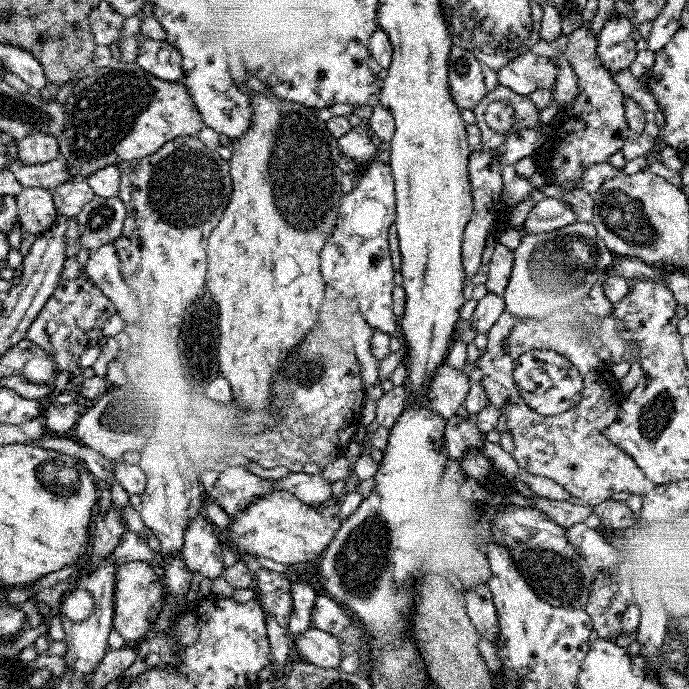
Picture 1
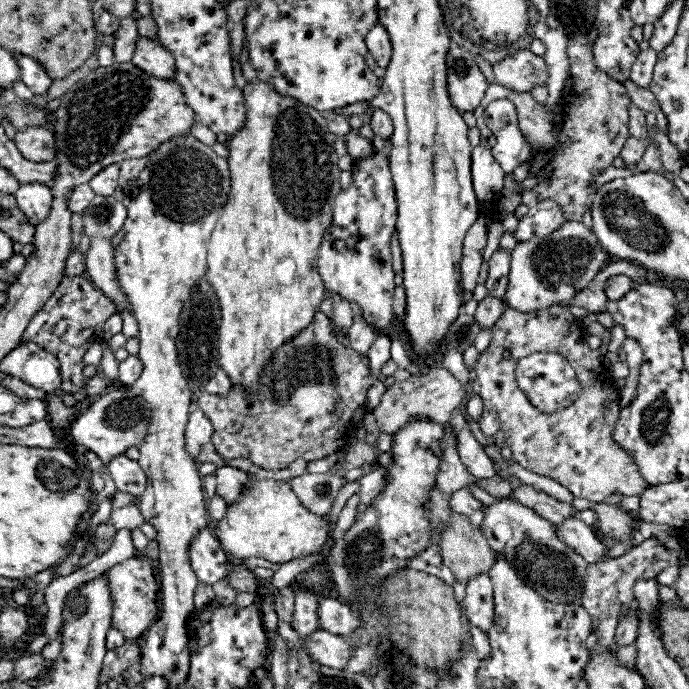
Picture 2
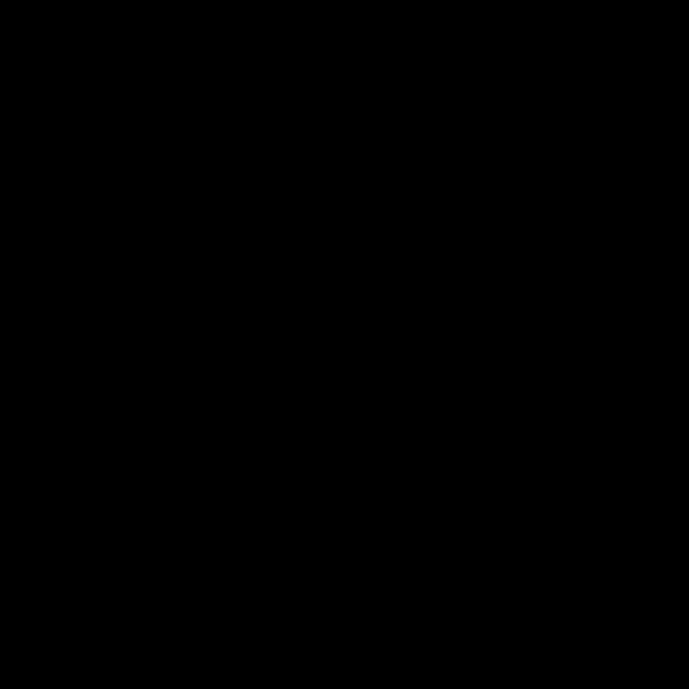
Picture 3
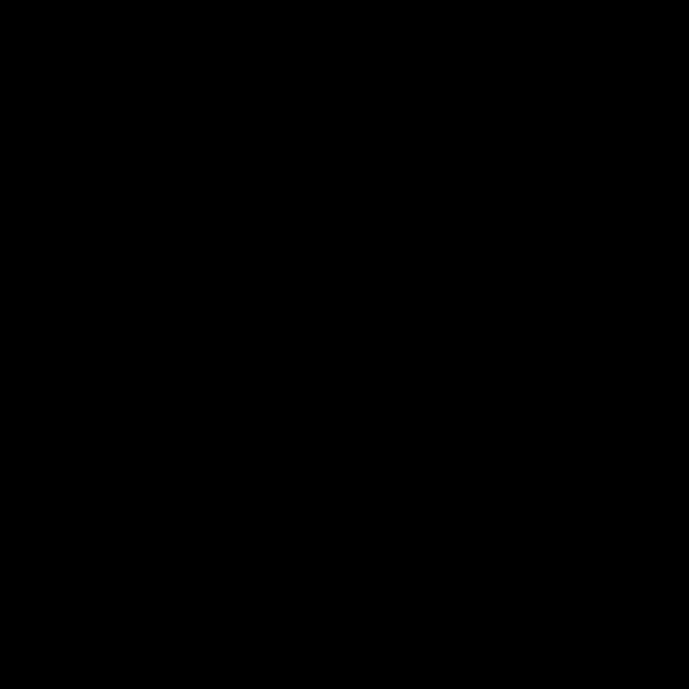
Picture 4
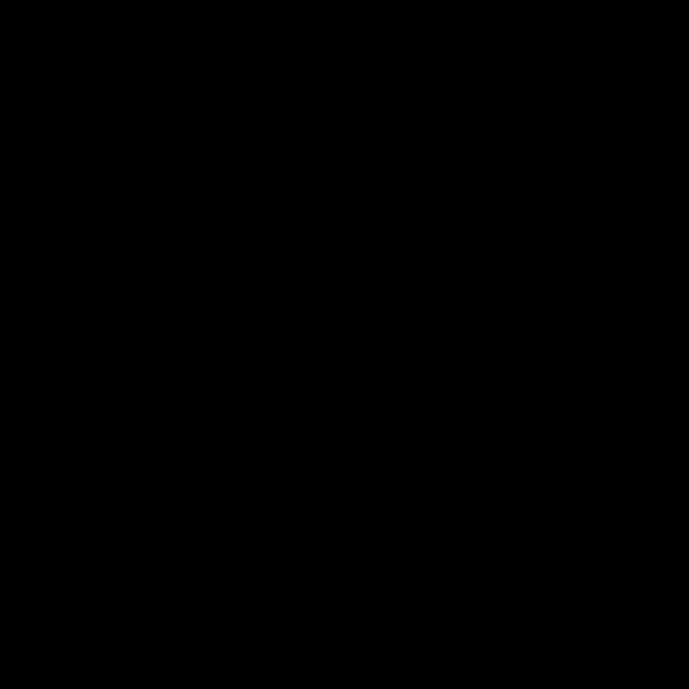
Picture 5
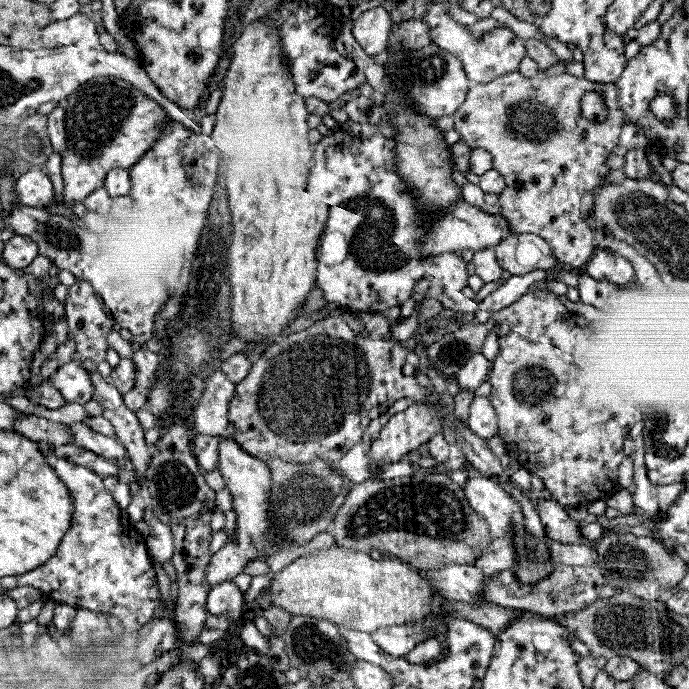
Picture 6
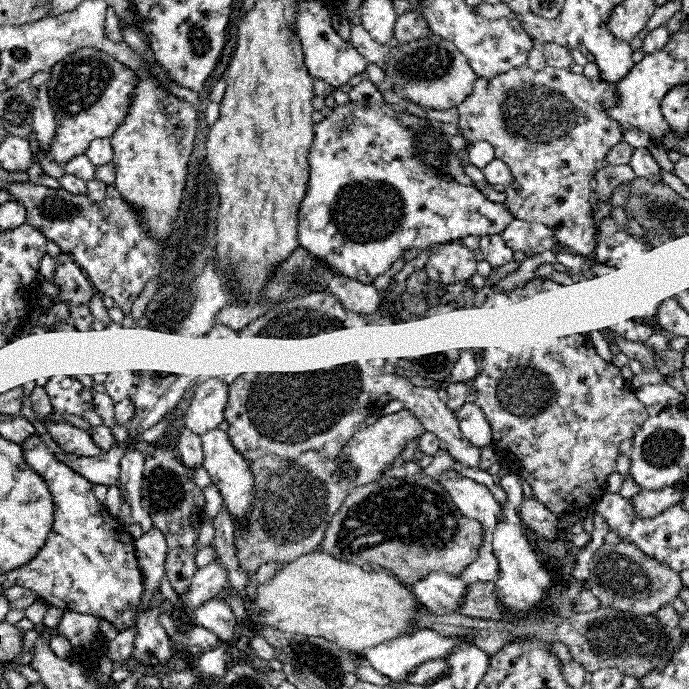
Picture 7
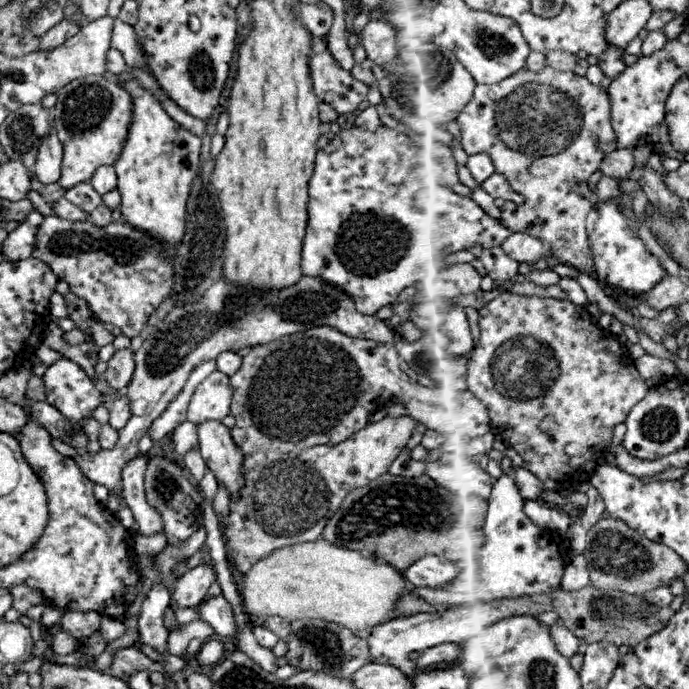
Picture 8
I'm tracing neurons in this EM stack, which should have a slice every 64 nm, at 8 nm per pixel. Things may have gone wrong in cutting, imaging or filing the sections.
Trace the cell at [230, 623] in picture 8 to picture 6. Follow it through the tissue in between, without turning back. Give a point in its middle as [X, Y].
[225, 599]

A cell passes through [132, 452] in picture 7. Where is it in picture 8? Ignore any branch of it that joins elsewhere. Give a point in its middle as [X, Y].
[133, 478]

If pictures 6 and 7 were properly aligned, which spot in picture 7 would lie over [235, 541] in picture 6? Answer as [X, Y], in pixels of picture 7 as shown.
[226, 549]

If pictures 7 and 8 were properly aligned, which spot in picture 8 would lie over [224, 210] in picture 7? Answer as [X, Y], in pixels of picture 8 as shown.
[230, 244]

